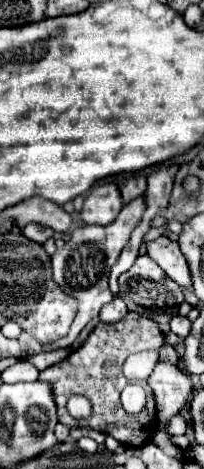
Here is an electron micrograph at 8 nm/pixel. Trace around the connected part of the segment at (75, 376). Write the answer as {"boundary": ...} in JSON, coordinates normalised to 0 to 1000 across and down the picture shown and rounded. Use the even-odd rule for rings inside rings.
{"boundary":[[[623,667],[593,684],[574,689],[485,689],[436,723],[377,744],[358,748],[328,765],[309,765],[299,774],[201,791],[191,812],[230,812],[250,821],[260,834],[260,851],[279,864],[279,893],[289,902],[328,906],[328,910],[368,910],[368,906],[407,906],[407,910],[456,910],[495,923],[554,928],[574,940],[593,940],[623,953],[701,953],[711,945],[740,945],[770,902],[760,902],[760,855],[750,855],[750,838],[740,829],[711,821],[721,834],[721,859],[711,859],[711,876],[701,881],[623,881],[593,868],[583,842],[603,834],[603,825],[623,821],[623,808],[603,804],[603,774],[642,753],[672,748],[711,748],[711,744],[789,744],[799,765],[819,765],[819,774],[877,774],[877,761],[858,753],[858,744],[838,736],[809,731],[799,710],[779,701],[779,693],[701,672],[662,672],[662,667]],[[358,842],[407,842],[446,855],[446,885],[426,893],[348,893],[338,876],[328,876],[328,855]]]}

